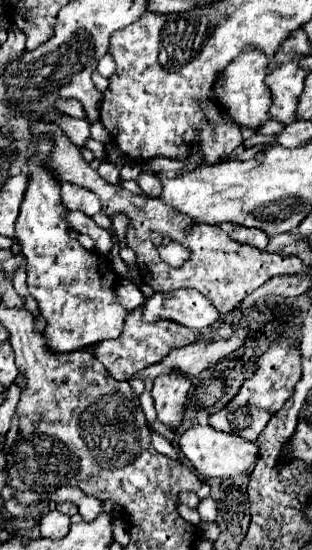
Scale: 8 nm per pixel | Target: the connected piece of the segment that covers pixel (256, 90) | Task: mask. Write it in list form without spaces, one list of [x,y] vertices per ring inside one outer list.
[[[249,50],[245,56],[237,56],[237,60],[233,60],[233,64],[229,64],[229,68],[225,68],[225,72],[217,78],[217,100],[241,128],[257,130],[269,120],[271,92],[265,84],[267,66],[269,62],[261,56],[261,52]]]

